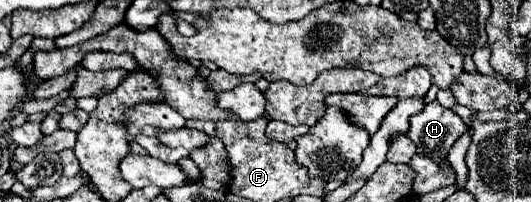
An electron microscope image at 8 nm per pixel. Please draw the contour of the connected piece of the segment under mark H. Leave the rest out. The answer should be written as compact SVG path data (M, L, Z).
M437 101L427 103L427 107L411 117L411 127L407 137L417 145L417 153L433 157L441 169L447 169L445 157L451 145L469 127L451 109L439 105Z

